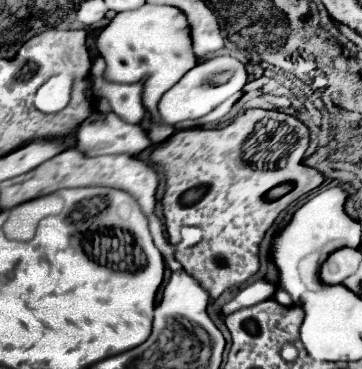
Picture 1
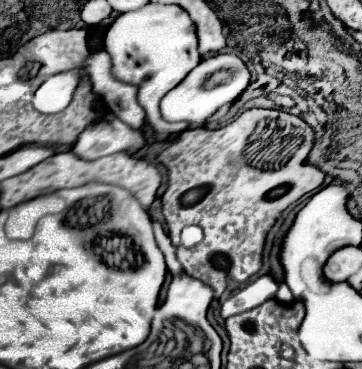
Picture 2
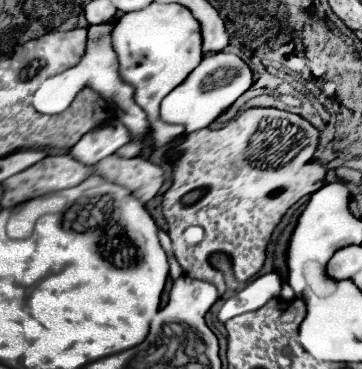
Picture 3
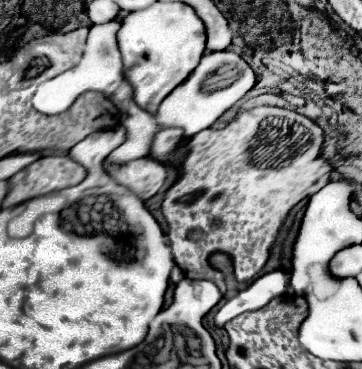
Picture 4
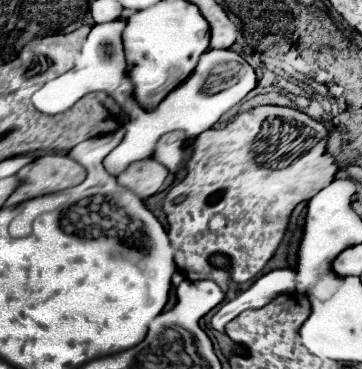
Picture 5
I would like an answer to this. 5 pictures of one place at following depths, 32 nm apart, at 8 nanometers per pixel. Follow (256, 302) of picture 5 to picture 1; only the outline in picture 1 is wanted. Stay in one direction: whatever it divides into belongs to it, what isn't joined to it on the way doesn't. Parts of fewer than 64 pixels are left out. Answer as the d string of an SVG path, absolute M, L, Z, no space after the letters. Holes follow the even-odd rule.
M258 280L258 282L250 284L250 286L246 286L244 290L240 290L240 292L236 294L236 298L222 308L222 314L226 316L226 314L230 314L230 312L234 312L234 310L238 310L238 308L248 308L248 306L252 306L252 304L264 302L264 300L268 300L274 292L276 292L276 286L274 286L274 284L270 284L270 282L266 282L266 280Z

